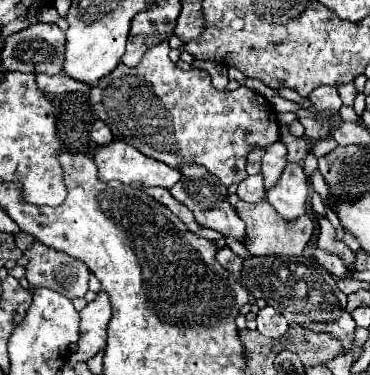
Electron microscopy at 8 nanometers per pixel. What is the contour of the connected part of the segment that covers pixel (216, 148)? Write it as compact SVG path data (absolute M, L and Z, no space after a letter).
M161 41L159 45L153 45L153 49L147 49L147 53L143 55L137 67L131 69L131 67L119 65L115 71L103 77L103 81L93 85L89 91L89 97L95 113L99 115L99 119L107 123L115 139L127 141L147 157L153 157L169 167L199 163L207 167L207 171L215 173L225 187L229 187L231 183L241 183L247 177L245 163L251 149L255 147L265 149L267 145L273 145L279 139L275 109L263 95L247 87L239 87L235 91L217 91L211 85L207 71L203 69L181 71L169 59L167 53L169 53L169 43Z

